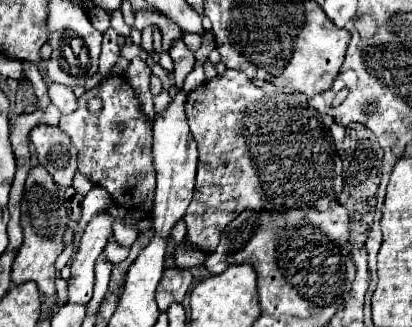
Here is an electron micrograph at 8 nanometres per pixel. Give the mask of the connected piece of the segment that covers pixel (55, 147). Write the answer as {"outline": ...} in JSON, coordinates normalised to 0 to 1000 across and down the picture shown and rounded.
{"outline":[[[97,379],[78,391],[73,434],[87,453],[92,495],[126,532],[141,569],[170,569],[184,526],[184,453],[175,453],[170,422],[121,379]]]}

